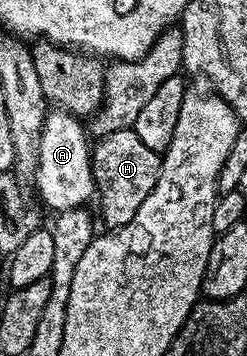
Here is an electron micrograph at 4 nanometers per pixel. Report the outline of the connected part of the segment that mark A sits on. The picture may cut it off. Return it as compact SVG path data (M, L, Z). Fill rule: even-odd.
M52 110L45 116L44 125L40 131L34 165L36 188L40 191L39 199L43 207L53 208L53 213L56 214L71 208L85 207L89 203L87 200L97 195L96 183L92 177L90 136L85 125L83 128L80 124L83 124L81 117L72 116L68 112Z

